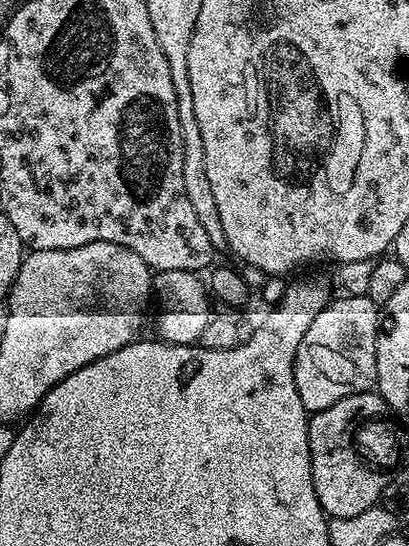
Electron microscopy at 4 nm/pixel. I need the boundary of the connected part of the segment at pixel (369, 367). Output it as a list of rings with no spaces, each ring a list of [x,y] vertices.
[[[341,295],[341,298],[330,300],[319,315],[315,315],[315,323],[307,327],[307,335],[303,335],[303,343],[297,348],[297,358],[293,364],[295,387],[299,391],[299,399],[303,399],[303,407],[315,414],[331,407],[331,403],[339,403],[339,399],[347,399],[347,395],[367,393],[374,388],[377,379],[377,326],[379,324],[379,306],[366,296]]]

